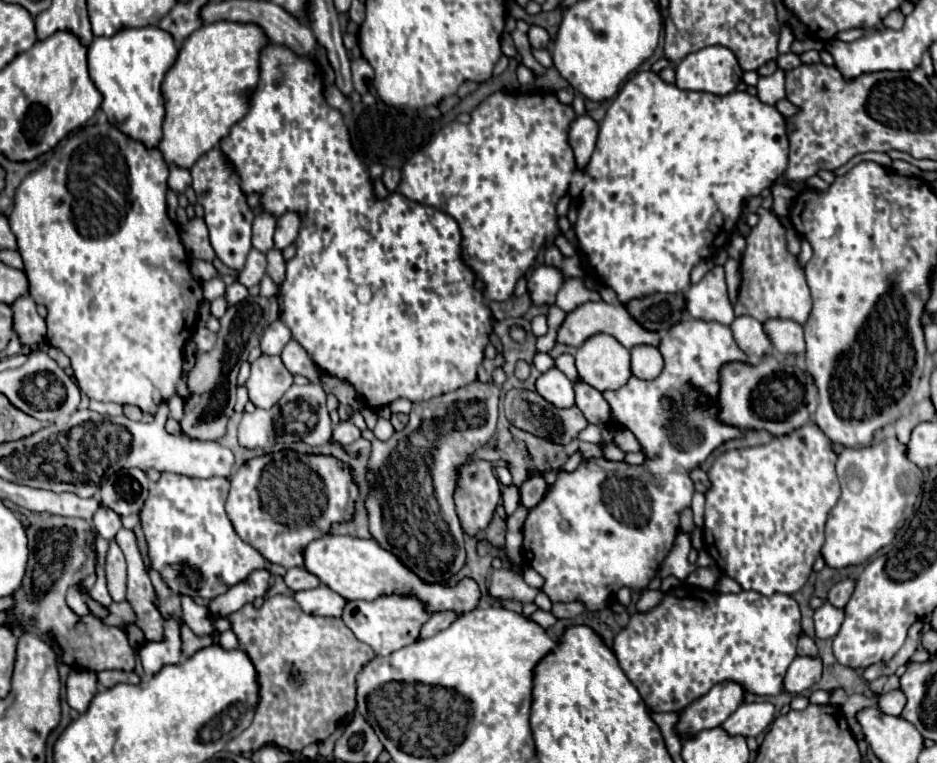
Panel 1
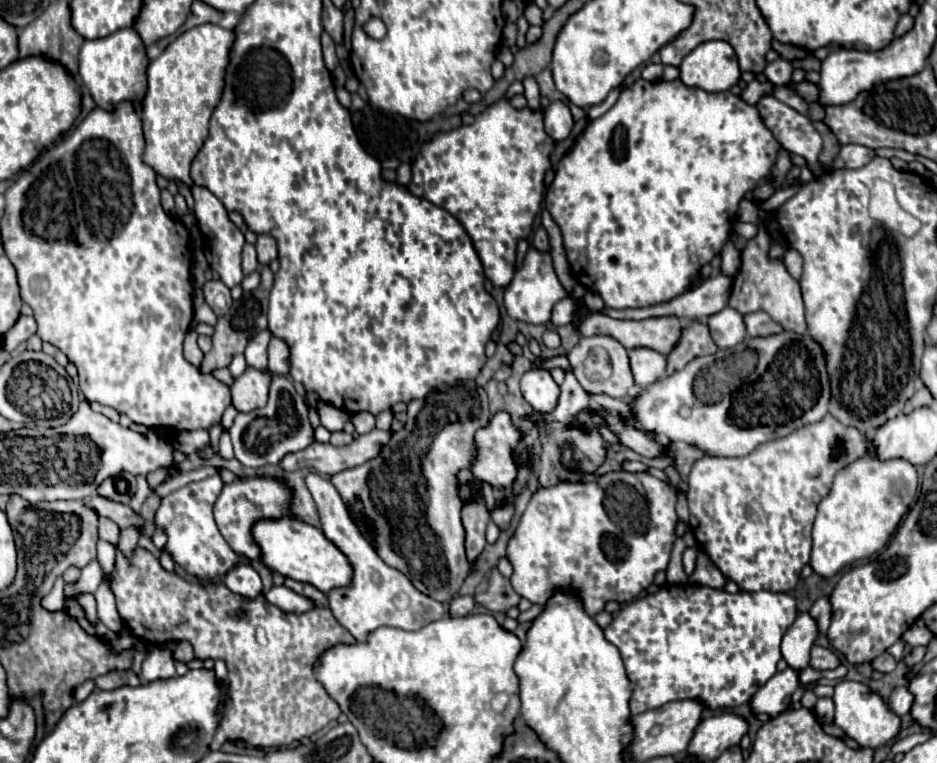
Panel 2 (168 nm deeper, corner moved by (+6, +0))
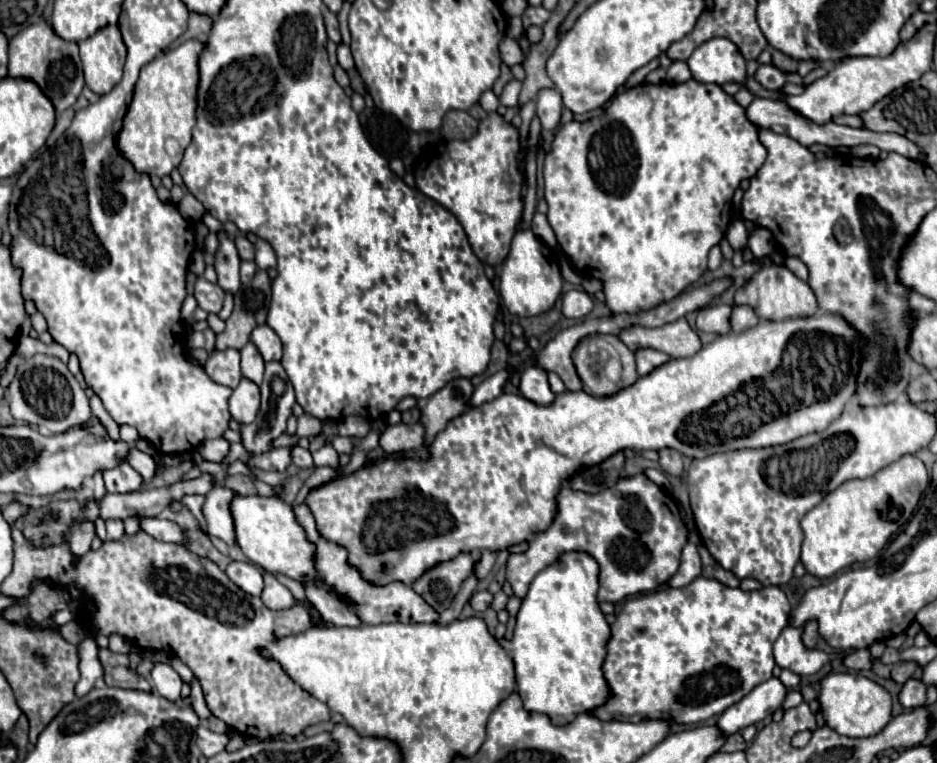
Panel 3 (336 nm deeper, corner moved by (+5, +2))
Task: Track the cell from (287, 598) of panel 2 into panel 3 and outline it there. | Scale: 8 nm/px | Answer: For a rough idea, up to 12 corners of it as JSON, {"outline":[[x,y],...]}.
{"outline":[[265,573],[261,599],[273,611],[297,605],[297,599],[271,573]]}

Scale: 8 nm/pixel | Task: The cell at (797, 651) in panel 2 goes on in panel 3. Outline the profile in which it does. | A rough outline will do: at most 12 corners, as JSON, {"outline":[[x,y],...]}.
{"outline":[[785,627],[773,645],[781,669],[815,675],[837,659],[803,649],[803,629]]}

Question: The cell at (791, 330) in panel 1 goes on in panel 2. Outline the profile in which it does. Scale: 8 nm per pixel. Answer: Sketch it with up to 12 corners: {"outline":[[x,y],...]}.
{"outline":[[764,311],[744,315],[748,337],[782,331]]}

